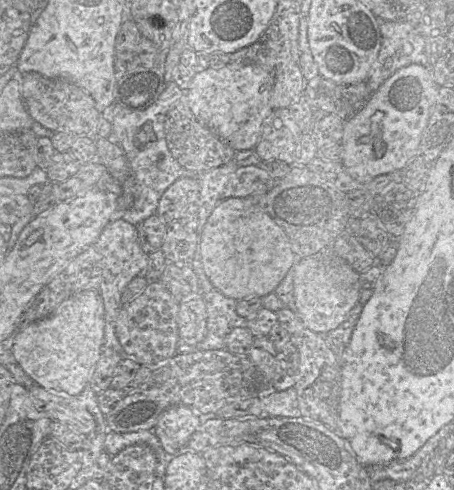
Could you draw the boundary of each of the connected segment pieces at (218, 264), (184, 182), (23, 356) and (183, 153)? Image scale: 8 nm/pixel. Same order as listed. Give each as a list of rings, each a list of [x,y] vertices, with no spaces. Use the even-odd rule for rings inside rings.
[[[230,197],[217,204],[200,236],[200,256],[205,273],[213,286],[225,296],[237,301],[250,297],[262,298],[274,293],[298,260],[283,229],[254,203],[252,197]]]
[[[180,178],[176,180],[162,194],[157,208],[157,214],[167,224],[179,221],[187,207],[193,203],[198,204],[200,197],[200,184],[194,178]]]
[[[98,290],[79,292],[63,301],[48,317],[14,334],[17,363],[35,384],[51,392],[78,396],[90,385],[93,370],[104,347],[105,310]]]
[[[186,94],[171,105],[166,114],[164,128],[169,151],[185,169],[205,171],[234,161],[237,151],[195,118]]]

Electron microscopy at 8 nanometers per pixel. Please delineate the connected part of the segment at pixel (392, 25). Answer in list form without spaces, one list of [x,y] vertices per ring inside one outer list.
[[[379,19],[381,48],[367,78],[375,92],[398,69],[420,64],[428,67],[426,42],[414,26],[404,20]]]

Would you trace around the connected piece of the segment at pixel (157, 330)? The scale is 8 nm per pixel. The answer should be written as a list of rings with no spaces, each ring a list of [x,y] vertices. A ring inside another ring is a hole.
[[[150,281],[143,292],[130,304],[120,309],[116,335],[128,358],[153,371],[157,366],[168,362],[178,352],[180,342],[177,316],[180,303],[160,281]]]

